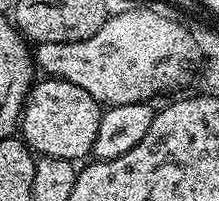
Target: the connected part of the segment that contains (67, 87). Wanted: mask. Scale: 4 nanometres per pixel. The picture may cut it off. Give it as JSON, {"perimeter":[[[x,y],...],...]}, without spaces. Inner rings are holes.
{"perimeter":[[[44,77],[33,82],[24,111],[20,115],[19,134],[37,156],[49,155],[73,161],[84,161],[92,155],[98,134],[102,105],[86,89],[78,89],[65,79]]]}

